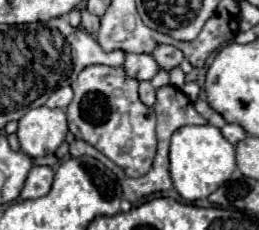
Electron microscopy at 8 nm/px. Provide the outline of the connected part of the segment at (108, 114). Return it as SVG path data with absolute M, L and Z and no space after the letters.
M88 66L72 82L74 98L66 108L70 132L92 144L128 176L144 176L156 156L156 114L138 98L138 80L130 78L124 68Z

